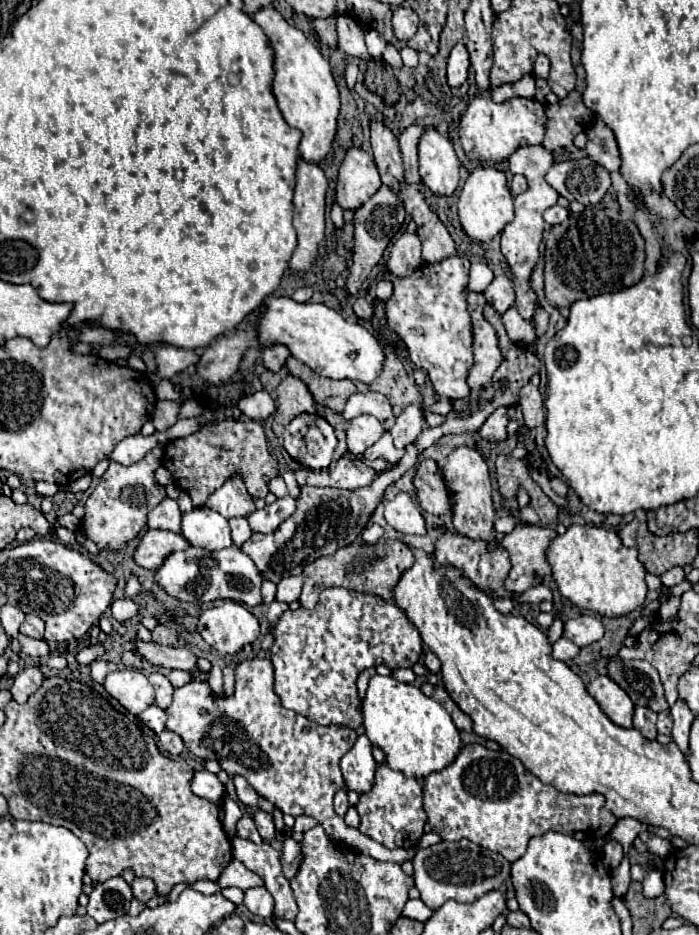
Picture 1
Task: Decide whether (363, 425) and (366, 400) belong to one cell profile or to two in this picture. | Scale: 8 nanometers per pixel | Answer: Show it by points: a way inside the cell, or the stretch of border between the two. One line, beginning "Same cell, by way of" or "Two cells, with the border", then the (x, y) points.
Two cells, with the border (349, 421), (354, 420), (354, 418), (358, 418), (358, 416), (372, 415), (375, 416), (382, 423), (382, 426), (384, 427), (385, 431)

